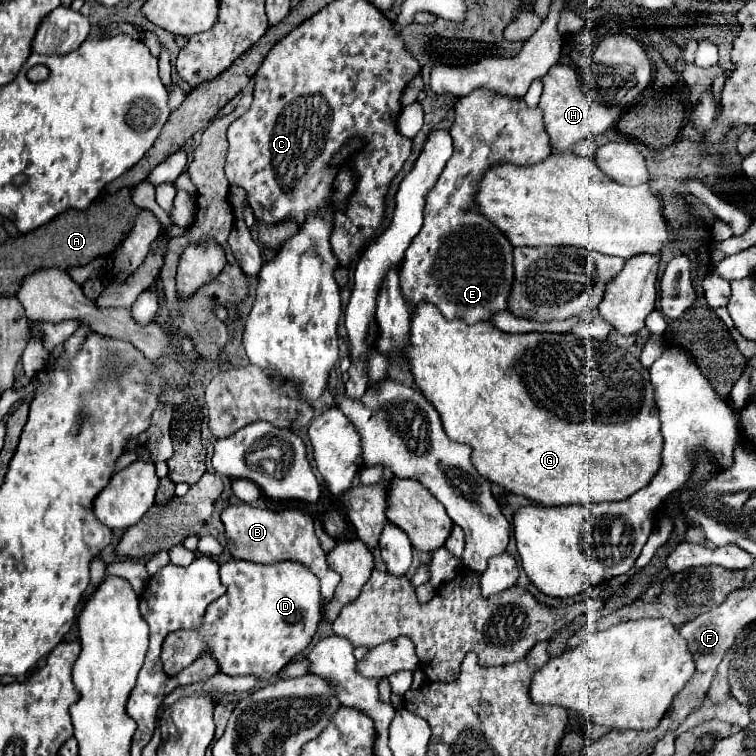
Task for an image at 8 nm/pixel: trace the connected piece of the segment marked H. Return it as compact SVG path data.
M563 63L553 65L547 77L543 77L543 95L539 107L543 109L545 131L551 137L553 153L567 153L577 141L605 133L621 115L621 107L605 107L603 103L597 103L591 97L587 97L579 85L575 71Z

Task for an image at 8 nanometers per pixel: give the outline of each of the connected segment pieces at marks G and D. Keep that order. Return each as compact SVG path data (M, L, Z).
M419 303L413 307L411 313L411 327L409 327L409 345L405 347L405 357L409 361L411 373L415 377L415 385L425 395L425 399L437 409L443 421L443 429L449 439L467 443L473 447L471 463L481 473L481 477L501 485L503 489L533 499L541 505L575 505L575 503L601 503L601 501L623 501L631 497L635 491L645 487L651 477L661 467L661 451L663 451L663 437L661 437L661 423L657 417L657 409L651 407L649 399L653 395L653 387L649 383L649 371L635 359L631 353L623 351L621 347L609 341L585 339L573 333L523 333L511 335L503 333L493 327L489 321L479 323L465 323L463 317L445 319L441 311L431 303Z
M229 559L219 569L227 593L205 611L201 629L173 631L163 643L163 665L167 675L177 675L205 653L217 661L225 675L255 675L269 681L311 643L321 621L319 579L301 563L281 561L257 565Z

